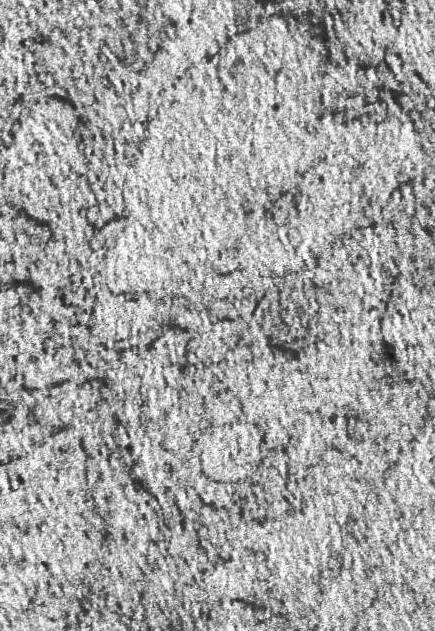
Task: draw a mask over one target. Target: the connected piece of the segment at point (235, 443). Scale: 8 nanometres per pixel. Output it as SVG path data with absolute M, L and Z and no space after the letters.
M237 423L231 427L225 427L223 431L213 431L201 451L201 471L211 481L239 481L247 477L255 467L263 463L265 457L265 445L261 439L261 433L253 429L249 423Z

